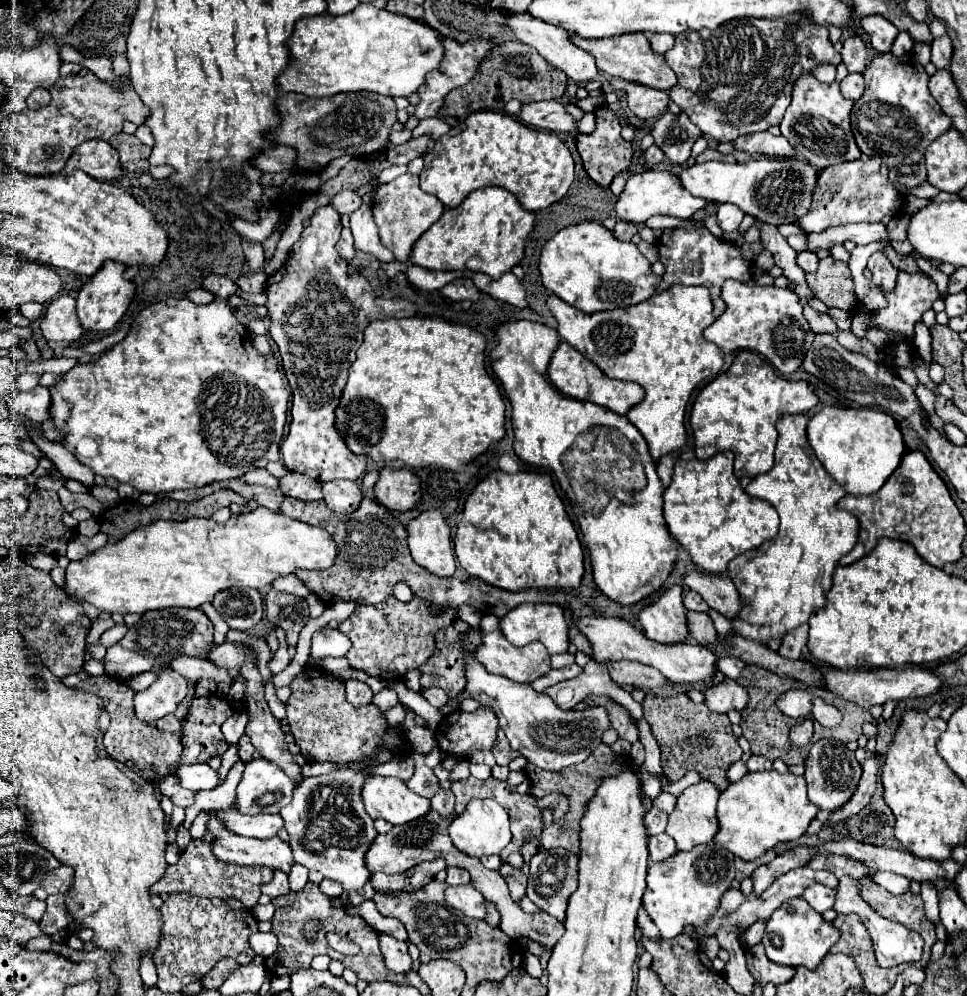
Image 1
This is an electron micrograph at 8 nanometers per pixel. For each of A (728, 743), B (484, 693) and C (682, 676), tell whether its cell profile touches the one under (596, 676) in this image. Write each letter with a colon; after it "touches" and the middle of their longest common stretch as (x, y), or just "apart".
A: touches (643, 709)
B: touches (555, 703)
C: touches (599, 661)

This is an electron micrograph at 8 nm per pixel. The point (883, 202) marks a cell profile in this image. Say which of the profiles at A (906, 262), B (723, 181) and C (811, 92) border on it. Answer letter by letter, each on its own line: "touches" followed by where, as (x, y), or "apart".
A: apart
B: touches (811, 198)
C: touches (840, 163)

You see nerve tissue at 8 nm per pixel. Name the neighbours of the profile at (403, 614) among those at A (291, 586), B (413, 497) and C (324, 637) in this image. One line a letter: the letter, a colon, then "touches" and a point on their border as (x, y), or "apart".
A: apart
B: apart
C: touches (349, 640)

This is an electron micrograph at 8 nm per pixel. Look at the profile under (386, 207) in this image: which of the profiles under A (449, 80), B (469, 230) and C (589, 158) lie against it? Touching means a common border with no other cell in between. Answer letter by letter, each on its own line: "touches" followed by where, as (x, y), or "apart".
A: apart
B: touches (423, 234)
C: apart

